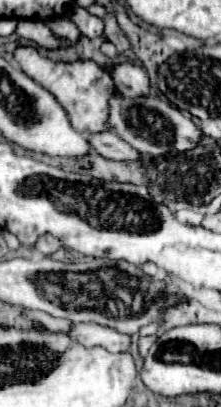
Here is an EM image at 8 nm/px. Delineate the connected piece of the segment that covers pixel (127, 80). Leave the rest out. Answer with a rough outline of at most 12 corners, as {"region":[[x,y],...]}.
{"region":[[115,65],[111,77],[123,97],[149,97],[143,67]]}

